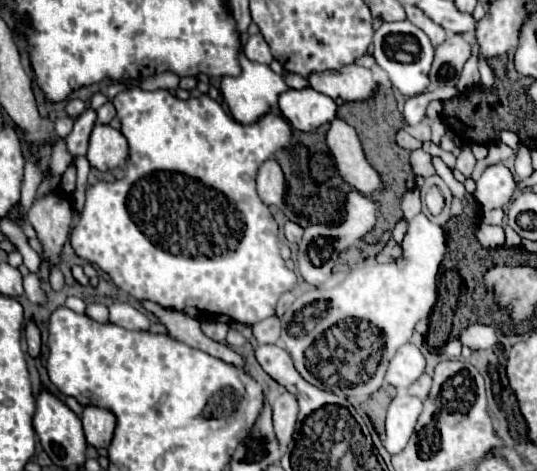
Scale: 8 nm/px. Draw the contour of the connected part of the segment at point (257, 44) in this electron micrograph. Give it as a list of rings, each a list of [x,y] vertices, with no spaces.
[[[262,34],[248,38],[248,42],[244,44],[244,54],[246,54],[248,60],[254,60],[254,62],[260,62],[260,64],[270,64],[274,60]]]

